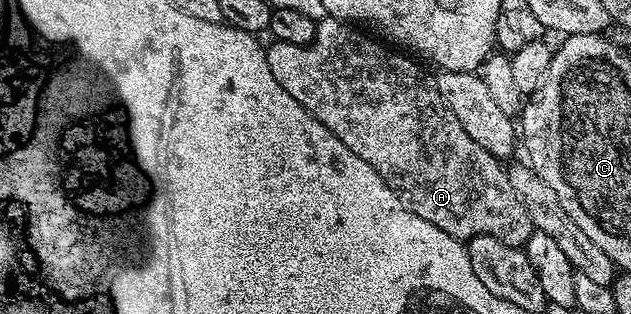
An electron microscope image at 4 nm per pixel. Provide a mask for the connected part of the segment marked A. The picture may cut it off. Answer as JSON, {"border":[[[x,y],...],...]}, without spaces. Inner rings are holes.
{"border":[[[334,18],[316,23],[311,44],[293,46],[275,40],[266,45],[265,51],[269,70],[273,70],[273,78],[277,78],[287,95],[293,97],[303,111],[317,118],[318,124],[330,135],[341,138],[343,145],[349,146],[359,160],[365,161],[367,167],[399,195],[410,215],[433,222],[454,240],[466,242],[475,236],[492,236],[514,248],[526,245],[533,225],[525,206],[511,192],[507,168],[465,134],[453,110],[445,106],[432,77],[427,77],[410,55],[392,50],[354,23]]]}

